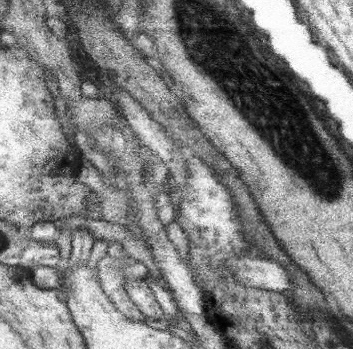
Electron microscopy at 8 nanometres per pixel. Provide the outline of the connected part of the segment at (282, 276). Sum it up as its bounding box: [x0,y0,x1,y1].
[227,256,294,294]

